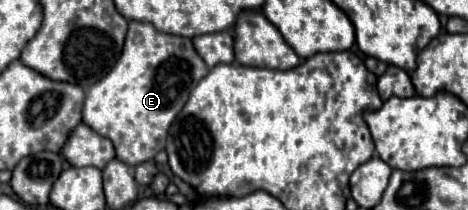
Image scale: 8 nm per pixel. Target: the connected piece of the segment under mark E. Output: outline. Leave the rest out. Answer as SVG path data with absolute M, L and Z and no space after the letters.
M131 21L119 61L101 81L91 85L85 93L83 123L91 127L95 133L99 133L101 137L107 137L115 147L115 157L125 165L135 167L139 163L145 163L165 149L165 137L173 119L189 99L193 85L197 85L197 81L201 81L201 77L205 77L207 71L209 69L193 49L191 39L187 39L185 43L185 37L159 33L151 23Z

